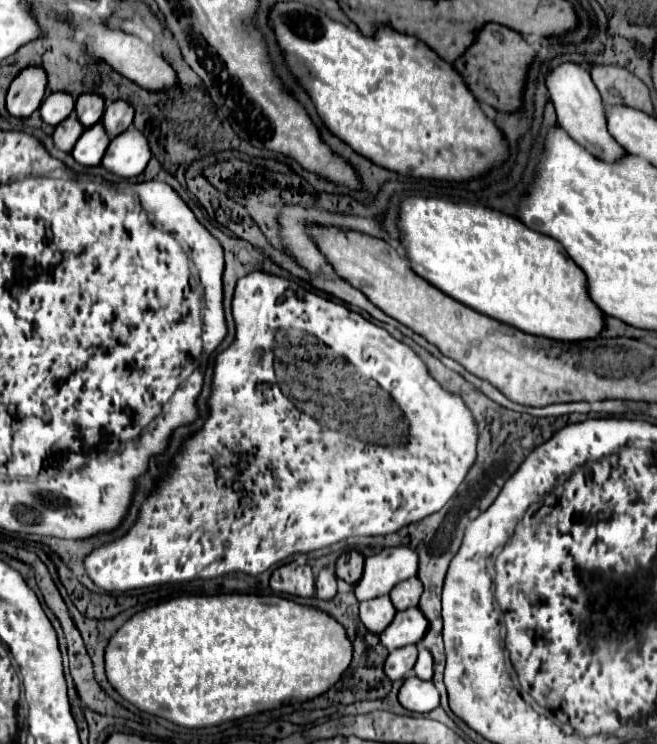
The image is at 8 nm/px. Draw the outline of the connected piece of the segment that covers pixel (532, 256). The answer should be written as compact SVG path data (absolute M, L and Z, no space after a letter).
M414 196L402 202L398 226L404 234L404 250L412 268L430 284L480 314L510 324L522 332L562 342L592 340L600 336L606 326L604 312L588 294L584 270L566 256L562 244L556 248L554 238L530 230L512 216L476 204L454 204L444 198Z

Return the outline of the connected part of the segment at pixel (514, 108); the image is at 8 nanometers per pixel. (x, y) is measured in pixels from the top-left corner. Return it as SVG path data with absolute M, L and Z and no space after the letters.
M486 24L478 32L476 42L466 50L466 54L454 62L454 68L468 80L470 90L474 90L478 100L500 112L512 114L522 110L522 92L532 62L534 50L528 40L502 24Z

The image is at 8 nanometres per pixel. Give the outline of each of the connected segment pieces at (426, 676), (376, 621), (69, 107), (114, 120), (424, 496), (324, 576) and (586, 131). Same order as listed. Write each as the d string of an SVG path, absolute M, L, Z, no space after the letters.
M418 644L418 662L416 662L416 666L414 666L416 676L422 678L422 680L432 680L432 674L434 674L432 664L434 664L434 662L432 662L432 656L422 648L422 644Z
M378 596L374 600L360 602L360 620L370 632L380 634L394 620L394 614L396 608L392 606L390 596Z
M52 92L46 96L46 100L40 106L42 112L42 120L56 126L62 120L66 120L66 116L72 114L74 110L74 98L68 92Z
M114 100L102 116L102 122L110 138L116 138L118 134L122 134L132 124L132 120L134 120L134 108L126 100Z
M260 270L250 272L238 280L234 300L232 300L232 314L236 320L236 332L240 332L240 334L232 342L232 346L226 348L216 358L214 392L212 392L212 400L210 400L210 418L204 422L204 428L198 434L194 434L194 438L190 438L184 444L182 452L174 458L174 466L162 478L162 482L158 486L160 490L154 492L148 500L144 500L144 504L140 508L140 518L130 528L130 532L124 538L116 538L114 542L96 548L84 560L88 576L94 580L94 584L98 584L104 590L132 590L132 588L166 584L166 582L216 578L216 576L224 576L230 572L244 572L244 574L256 576L256 574L262 574L264 570L268 570L272 564L292 556L294 552L310 552L310 550L340 542L348 536L376 536L376 534L396 532L398 528L402 528L414 520L422 520L422 518L438 512L438 508L442 508L446 504L446 500L450 500L450 496L454 496L454 492L466 478L466 472L474 464L478 434L476 434L476 424L474 424L474 418L470 416L470 410L460 400L460 396L442 390L442 386L428 374L426 364L422 364L422 360L410 346L392 338L384 328L368 322L358 312L352 312L338 302L332 302L324 296L318 296L318 294L298 286L294 280L280 278L280 276L274 276L268 272L260 272Z
M322 568L316 578L316 596L330 600L336 594L336 574L332 568Z
M562 64L554 68L552 74L546 78L552 104L558 114L558 122L562 128L566 128L568 136L582 144L592 156L606 162L616 162L618 158L624 158L628 152L610 136L608 124L606 124L606 110L602 104L602 98L598 94L598 88L594 86L590 72L584 66L578 64Z

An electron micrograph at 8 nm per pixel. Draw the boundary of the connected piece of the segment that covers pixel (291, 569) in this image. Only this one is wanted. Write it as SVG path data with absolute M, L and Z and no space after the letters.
M288 562L272 572L270 588L274 592L308 598L314 594L314 574L308 564Z

